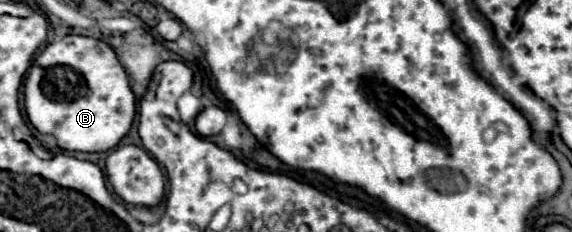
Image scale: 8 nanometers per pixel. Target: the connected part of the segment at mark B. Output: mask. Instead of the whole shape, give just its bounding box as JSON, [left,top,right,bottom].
[24,35,136,151]

